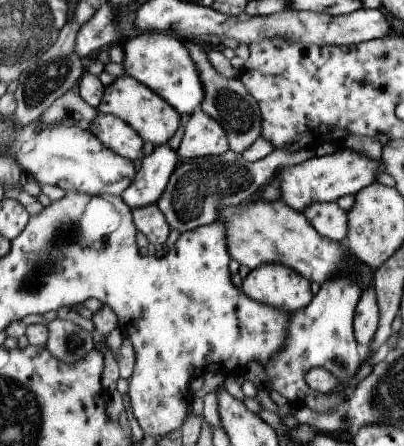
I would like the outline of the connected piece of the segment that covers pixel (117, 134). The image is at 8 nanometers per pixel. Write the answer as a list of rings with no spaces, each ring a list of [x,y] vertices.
[[[99,113],[89,130],[104,147],[130,161],[141,160],[144,157],[144,139],[133,127],[115,115]]]

